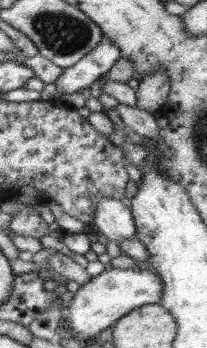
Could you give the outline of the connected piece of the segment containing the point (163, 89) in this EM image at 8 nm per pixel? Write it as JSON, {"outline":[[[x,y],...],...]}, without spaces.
{"outline":[[[164,70],[152,72],[150,76],[145,76],[136,88],[136,100],[138,107],[148,112],[157,113],[167,102],[168,95],[171,94],[171,77]]]}

